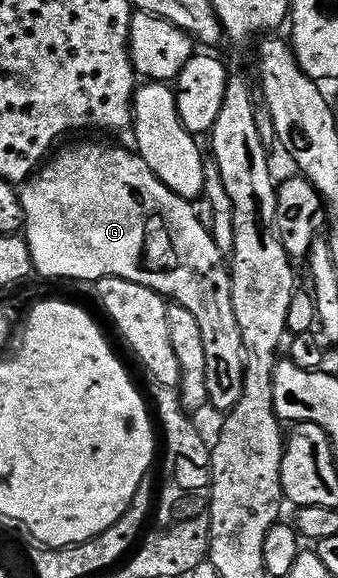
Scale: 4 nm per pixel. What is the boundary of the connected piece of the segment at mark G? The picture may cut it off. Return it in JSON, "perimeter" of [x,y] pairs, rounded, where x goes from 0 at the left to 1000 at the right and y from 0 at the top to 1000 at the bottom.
{"perimeter":[[[219,249],[210,256],[195,256],[183,265],[178,263],[145,280],[127,282],[112,296],[59,325],[65,355],[77,372],[71,413],[89,427],[101,471],[109,476],[139,478],[148,484],[269,484],[269,488],[287,488],[322,478],[355,481],[429,498],[447,498],[450,503],[494,521],[544,529],[544,536],[562,538],[577,547],[583,561],[592,562],[592,580],[604,585],[604,612],[615,618],[618,704],[636,706],[648,716],[680,713],[698,702],[698,696],[710,696],[710,682],[722,682],[722,633],[728,631],[722,585],[710,585],[710,557],[698,557],[698,536],[686,536],[680,464],[672,452],[669,457],[657,452],[666,450],[663,438],[645,431],[639,419],[621,410],[618,393],[595,388],[595,377],[586,375],[577,355],[565,348],[524,339],[497,322],[485,322],[485,315],[473,315],[473,308],[462,308],[462,301],[450,301],[450,294],[429,284],[405,261],[385,258],[382,263],[379,258],[346,256],[337,249]]]}

